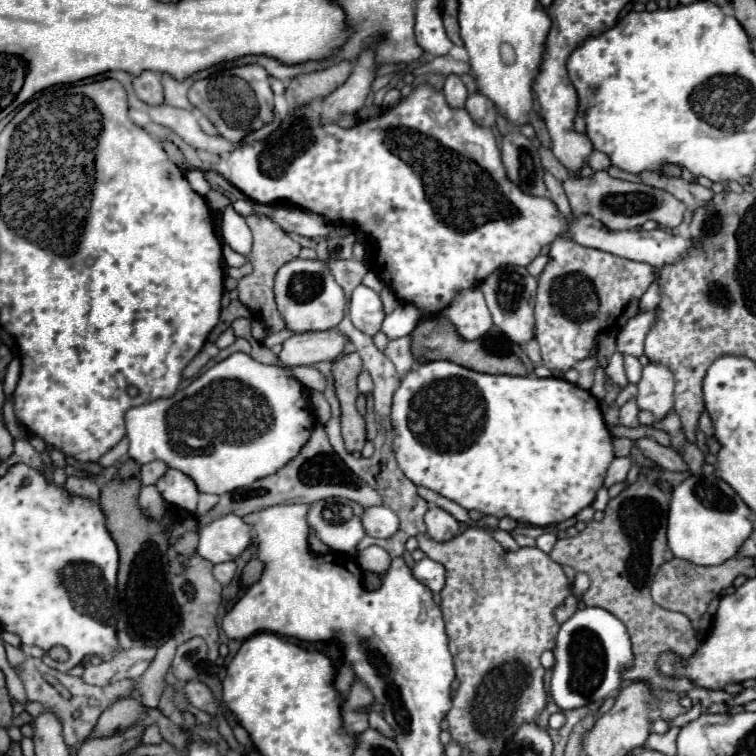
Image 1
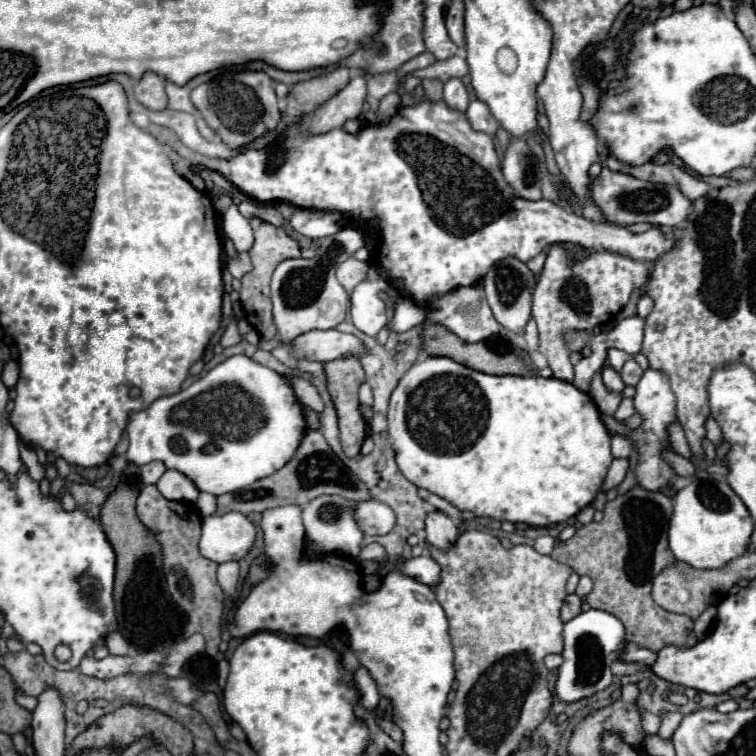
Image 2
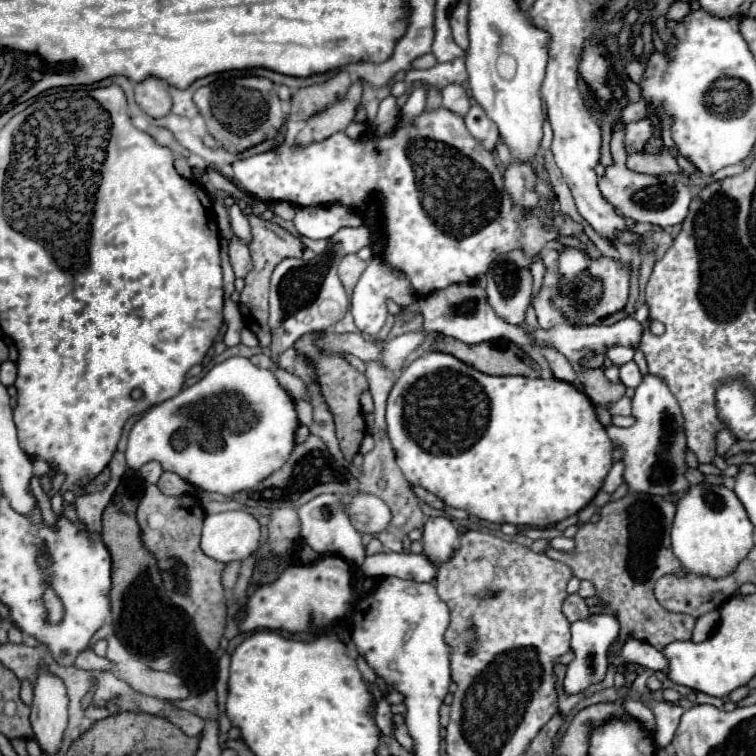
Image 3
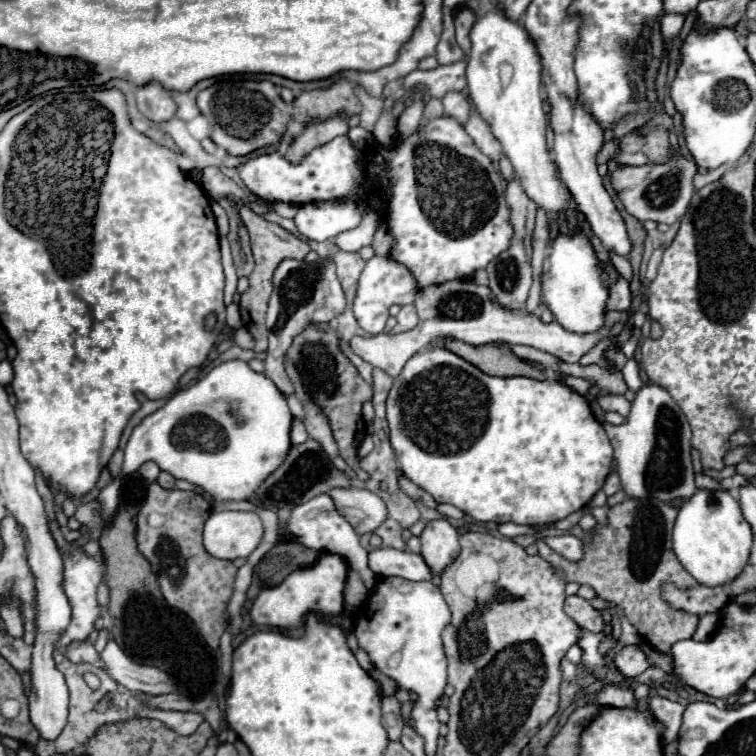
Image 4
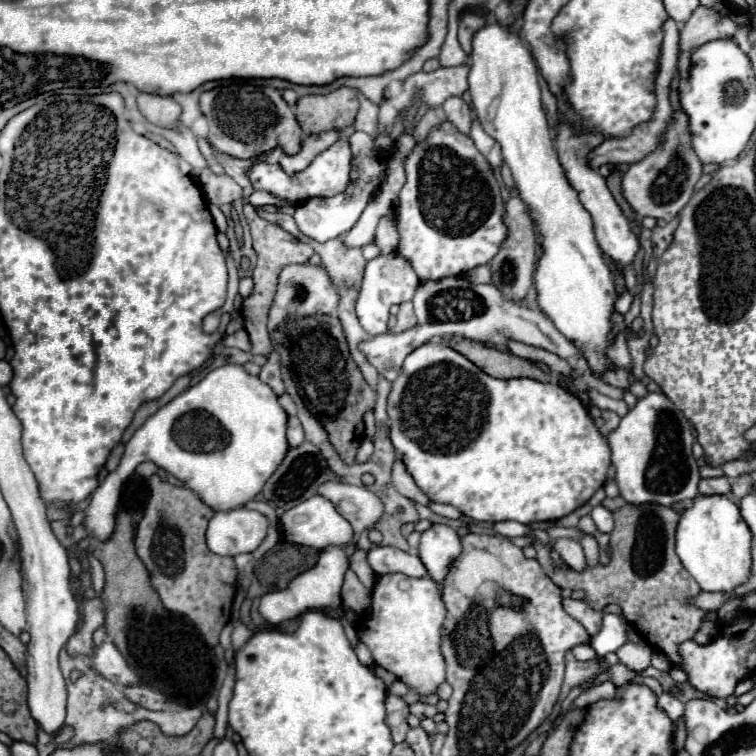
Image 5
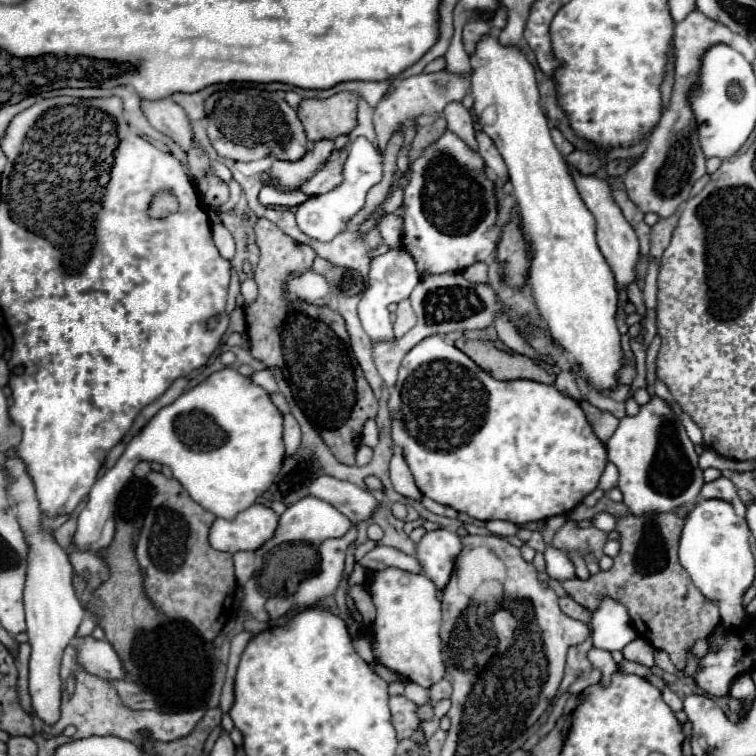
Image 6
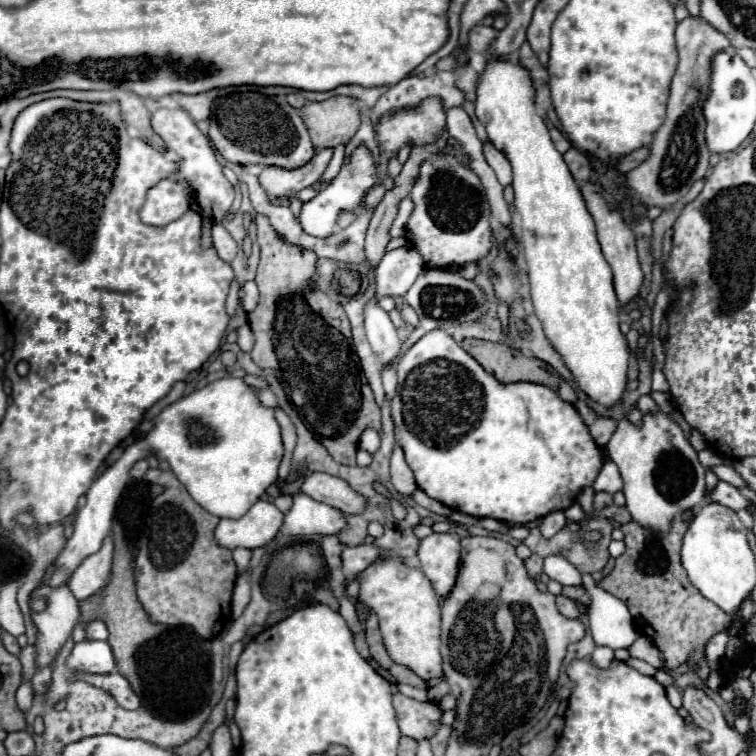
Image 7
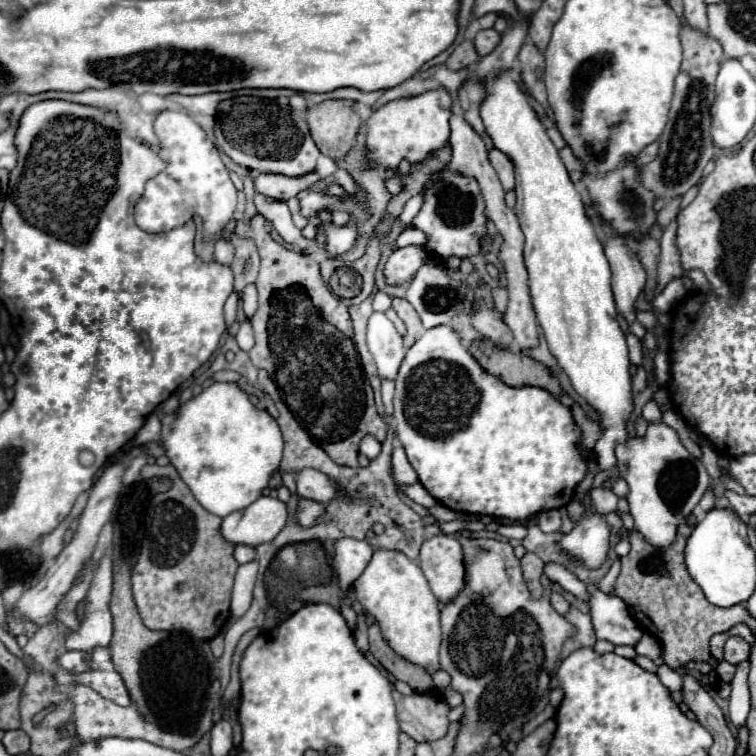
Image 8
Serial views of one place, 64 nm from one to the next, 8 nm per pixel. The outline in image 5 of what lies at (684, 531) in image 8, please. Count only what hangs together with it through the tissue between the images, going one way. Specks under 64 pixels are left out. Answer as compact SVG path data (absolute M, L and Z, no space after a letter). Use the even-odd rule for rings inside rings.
M626 504L618 510L612 512L614 516L614 530L610 532L610 542L608 546L612 548L610 552L610 562L608 564L596 564L596 566L586 566L582 572L576 572L574 568L558 568L550 556L550 550L542 544L542 542L534 542L534 548L538 552L538 562L544 566L546 574L560 586L560 588L572 588L572 590L586 590L586 602L594 608L594 610L602 610L606 604L618 602L624 604L620 606L624 610L626 620L636 628L636 632L656 650L664 652L674 664L680 664L680 656L678 656L678 644L684 640L694 638L694 634L698 632L702 620L706 616L714 618L716 612L702 612L696 610L694 606L684 604L692 594L700 592L698 582L684 570L684 566L680 564L676 552L674 552L674 532L676 532L676 522L678 522L678 514L672 508L660 506L660 504ZM648 588L648 590L646 590ZM652 592L652 594L648 594ZM620 594L620 598L616 600L614 596Z

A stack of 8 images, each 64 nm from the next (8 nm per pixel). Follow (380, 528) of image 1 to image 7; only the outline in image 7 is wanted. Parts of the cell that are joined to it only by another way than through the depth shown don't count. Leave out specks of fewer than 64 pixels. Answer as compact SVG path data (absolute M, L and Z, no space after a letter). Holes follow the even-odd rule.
M312 472L304 480L302 492L318 502L334 506L342 510L344 514L352 514L352 516L362 514L368 504L368 498L358 494L348 482L330 474L322 474L322 472Z

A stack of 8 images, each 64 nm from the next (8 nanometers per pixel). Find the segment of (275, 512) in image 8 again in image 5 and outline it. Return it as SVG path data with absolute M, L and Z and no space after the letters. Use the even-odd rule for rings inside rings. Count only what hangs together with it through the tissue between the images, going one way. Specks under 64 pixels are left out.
M236 508L216 512L208 522L206 544L218 556L238 556L254 552L266 536L268 520L254 510Z

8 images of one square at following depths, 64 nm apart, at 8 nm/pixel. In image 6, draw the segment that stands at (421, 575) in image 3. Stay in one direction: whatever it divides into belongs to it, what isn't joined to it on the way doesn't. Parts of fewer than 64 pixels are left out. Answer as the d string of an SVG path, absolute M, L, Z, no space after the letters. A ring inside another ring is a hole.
M376 546L374 550L370 550L360 560L360 566L368 568L368 570L374 570L374 572L386 570L386 568L400 568L400 570L406 570L406 572L412 572L412 574L422 572L422 566L416 560L416 556L404 554L404 552L400 552L396 548L390 548L390 546Z

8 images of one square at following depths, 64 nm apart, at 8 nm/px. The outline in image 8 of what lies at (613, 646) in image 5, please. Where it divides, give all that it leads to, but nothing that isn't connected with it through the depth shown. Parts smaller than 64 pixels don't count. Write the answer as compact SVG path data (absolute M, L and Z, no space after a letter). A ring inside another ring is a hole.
M586 584L590 594L590 616L598 640L612 642L614 646L634 646L642 638L628 608L618 596L604 594L596 584Z

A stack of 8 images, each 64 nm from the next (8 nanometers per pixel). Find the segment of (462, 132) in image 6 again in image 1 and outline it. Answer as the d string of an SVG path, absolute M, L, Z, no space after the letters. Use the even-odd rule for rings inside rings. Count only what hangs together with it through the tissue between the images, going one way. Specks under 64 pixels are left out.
M458 74L446 76L444 96L446 96L446 102L448 102L452 108L462 108L462 106L464 106L466 96L468 96L468 90L466 90L466 86L462 84L462 80L460 80Z

